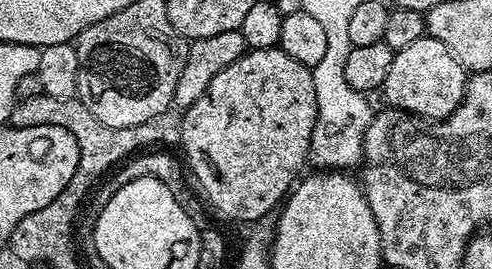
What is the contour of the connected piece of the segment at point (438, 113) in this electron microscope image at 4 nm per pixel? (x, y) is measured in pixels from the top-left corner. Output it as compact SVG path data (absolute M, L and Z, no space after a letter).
M426 34L418 38L418 42L406 46L406 50L393 55L382 95L388 99L391 107L400 108L422 120L445 120L464 101L468 77L469 73L465 72L458 58L454 58L454 54L450 54L450 50L446 50L438 38Z

